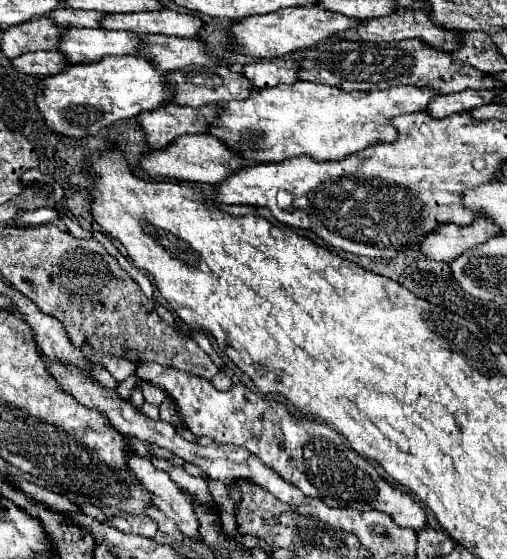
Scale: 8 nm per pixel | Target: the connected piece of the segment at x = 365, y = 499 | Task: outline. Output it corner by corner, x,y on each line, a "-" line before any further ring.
155,362
139,364
137,376
145,382
161,386
173,398
185,426
195,436
211,436
216,443
247,448
285,482
297,486
305,496
317,498
333,508
351,508
361,512
379,510
389,514
397,526
413,528
415,532
427,526
423,504
379,476
373,464
353,452
345,436
335,432
331,426
315,420
299,420
287,410
285,404
275,400
269,402
243,384
233,384
231,390
219,392
205,378
197,378

